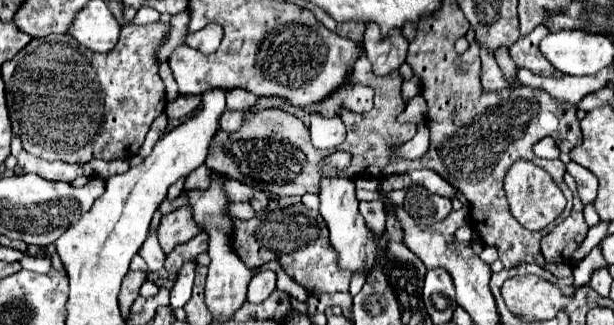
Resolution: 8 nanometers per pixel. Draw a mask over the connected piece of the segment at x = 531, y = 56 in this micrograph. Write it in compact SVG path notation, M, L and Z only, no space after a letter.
M538 25L534 31L530 31L528 35L520 35L518 43L514 43L514 47L510 47L510 57L514 59L516 67L524 67L530 69L536 75L546 75L546 77L562 77L560 71L556 71L538 51L538 43L544 35L548 35L550 31L544 25Z

